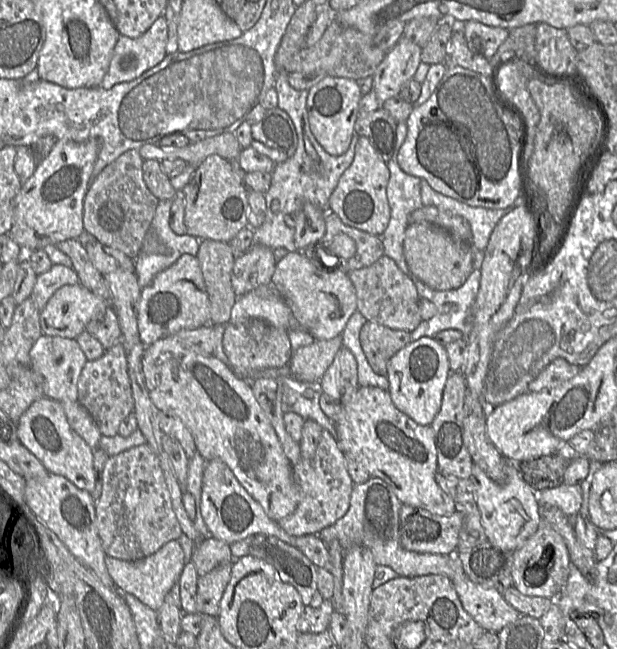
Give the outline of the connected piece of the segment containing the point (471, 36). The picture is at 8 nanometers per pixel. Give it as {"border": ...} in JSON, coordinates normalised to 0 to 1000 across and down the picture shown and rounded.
{"border":[[[755,32],[750,54],[760,74],[788,91],[801,88],[825,54],[825,45],[793,40],[773,32]]]}

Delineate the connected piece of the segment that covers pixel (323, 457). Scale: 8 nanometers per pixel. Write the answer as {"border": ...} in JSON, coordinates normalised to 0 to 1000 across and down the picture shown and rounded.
{"border":[[[527,661],[520,667],[511,701],[504,709],[486,706],[473,718],[473,737],[485,753],[485,772],[478,786],[451,804],[475,826],[515,823],[556,797],[566,783],[574,750],[561,720],[561,706],[541,673]]]}

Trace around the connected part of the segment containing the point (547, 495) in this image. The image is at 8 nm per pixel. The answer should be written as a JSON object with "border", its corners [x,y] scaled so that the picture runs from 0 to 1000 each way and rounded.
{"border":[[[938,746],[919,747],[865,755],[872,777],[903,781],[919,795],[932,795],[938,790],[943,775],[943,758]]]}

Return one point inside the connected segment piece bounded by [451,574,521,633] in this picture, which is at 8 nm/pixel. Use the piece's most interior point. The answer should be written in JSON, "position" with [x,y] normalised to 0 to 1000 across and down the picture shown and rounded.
{"position":[791,937]}

